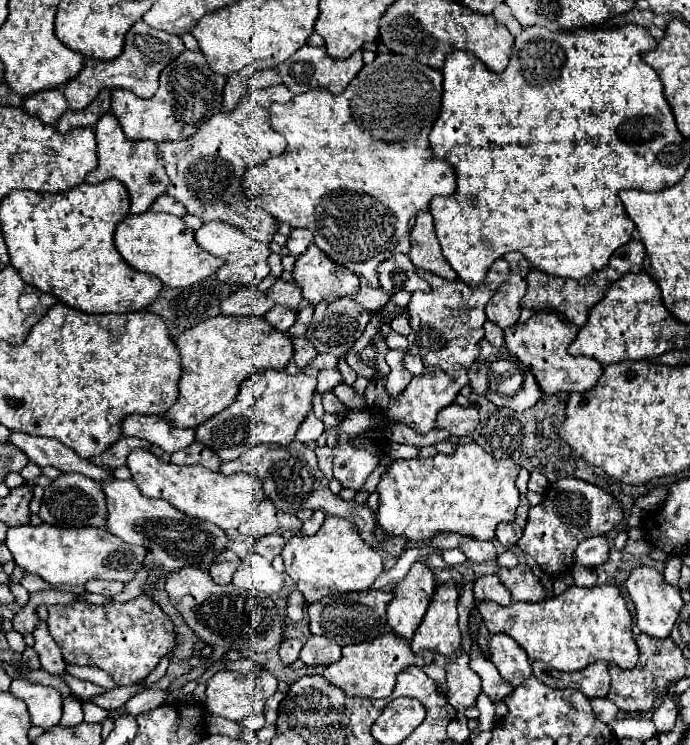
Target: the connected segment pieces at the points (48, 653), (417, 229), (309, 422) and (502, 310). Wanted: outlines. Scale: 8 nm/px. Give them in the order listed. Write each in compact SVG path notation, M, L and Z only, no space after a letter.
M40 621L36 631L34 631L34 639L36 639L36 645L34 649L38 651L40 655L40 663L42 663L42 669L62 677L64 669L66 669L66 663L60 655L60 647L54 643L54 639L50 637L48 633L48 627L46 627L46 621Z
M420 211L416 225L410 233L410 241L412 241L412 249L410 249L410 259L416 267L432 271L434 275L442 277L442 279L456 279L454 269L448 265L448 261L444 259L442 251L440 251L440 243L436 239L434 233L434 219L430 215L430 211Z
M308 413L308 417L302 421L302 425L300 425L300 429L298 429L296 441L300 441L300 443L310 443L310 441L316 441L322 433L324 433L322 421L320 421L314 413Z
M506 253L504 259L510 263L510 277L498 287L490 303L486 303L486 317L502 329L518 321L520 299L526 295L526 275L532 269L522 253Z

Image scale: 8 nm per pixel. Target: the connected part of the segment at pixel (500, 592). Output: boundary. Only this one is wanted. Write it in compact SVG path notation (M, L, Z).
M486 575L486 577L476 579L474 595L476 595L478 601L494 601L494 603L498 603L502 607L512 603L510 593L506 591L506 587L502 587L502 583L500 583L500 579L496 575Z

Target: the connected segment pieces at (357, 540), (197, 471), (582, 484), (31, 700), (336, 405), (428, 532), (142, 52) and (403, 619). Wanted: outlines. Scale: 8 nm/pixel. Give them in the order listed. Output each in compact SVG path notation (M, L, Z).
M326 517L320 531L312 537L292 537L282 551L282 557L288 575L304 593L307 604L319 601L330 593L370 589L384 569L380 553L364 543L350 519L342 517Z
M144 449L130 453L128 469L132 471L132 479L136 481L144 497L164 499L182 513L216 523L222 529L238 529L266 497L262 491L262 483L250 473L222 475L198 465L180 467L172 463L162 463L158 461L158 457L154 457L150 451Z
M564 477L556 483L550 483L544 499L536 507L530 507L528 523L524 527L522 539L518 541L518 547L532 555L532 559L546 575L558 577L572 571L574 551L580 541L594 535L608 535L622 519L624 509L610 493L582 479Z
M14 679L10 693L26 701L34 725L42 729L50 729L58 725L62 717L62 697L54 687L36 685L26 679Z
M326 391L326 393L322 395L322 403L324 403L324 411L326 411L326 413L338 415L340 419L346 419L346 415L348 415L348 411L350 411L332 391Z
M468 443L458 445L454 455L438 453L432 459L398 459L390 465L390 469L382 475L378 485L380 505L378 505L378 523L388 535L406 535L410 539L430 539L438 533L458 533L474 539L494 539L494 529L502 521L514 521L516 507L520 503L516 477L520 467L512 461L498 461L490 453L486 453L480 445Z
M144 21L134 23L134 27L126 33L126 43L124 43L124 51L120 57L112 59L112 61L98 61L98 59L86 59L78 79L72 79L70 83L66 83L64 97L70 105L70 109L82 109L86 105L90 105L90 101L102 91L102 89L128 89L132 93L136 93L142 99L150 99L156 89L158 89L158 77L162 73L162 69L172 63L182 51L186 51L184 43L180 37L170 35L166 31L158 31L148 27Z
M416 563L394 589L394 599L388 607L388 625L392 633L410 641L426 615L434 591L436 583L432 571L426 565Z

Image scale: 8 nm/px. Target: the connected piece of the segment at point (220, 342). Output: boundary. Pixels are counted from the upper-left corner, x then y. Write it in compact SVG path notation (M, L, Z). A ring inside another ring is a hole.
M216 315L186 329L176 347L182 357L182 377L178 383L180 395L176 405L164 413L176 427L196 429L216 413L228 409L242 381L262 369L284 371L294 355L294 347L288 335L274 329L266 319L258 317L226 317Z

